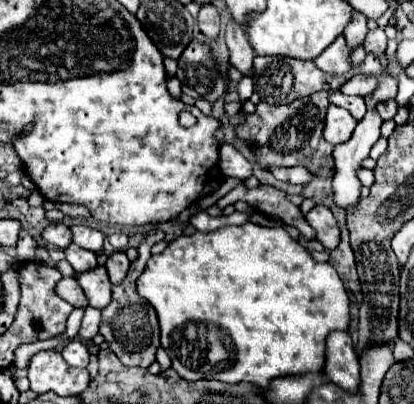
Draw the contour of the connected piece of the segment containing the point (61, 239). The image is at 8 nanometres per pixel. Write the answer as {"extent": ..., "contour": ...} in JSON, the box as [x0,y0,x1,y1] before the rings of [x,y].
{"extent":[43,224,73,248],"contour":[[[49,224],[43,230],[43,240],[57,248],[67,248],[73,242],[73,234],[65,224]]]}

